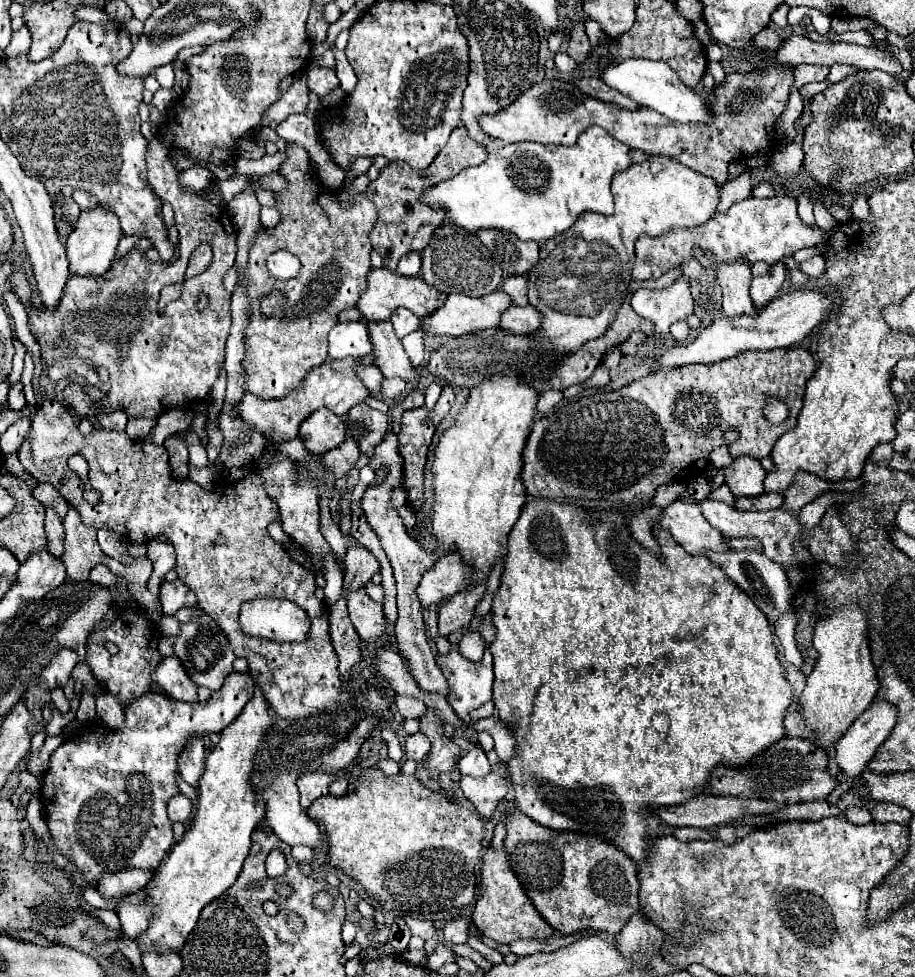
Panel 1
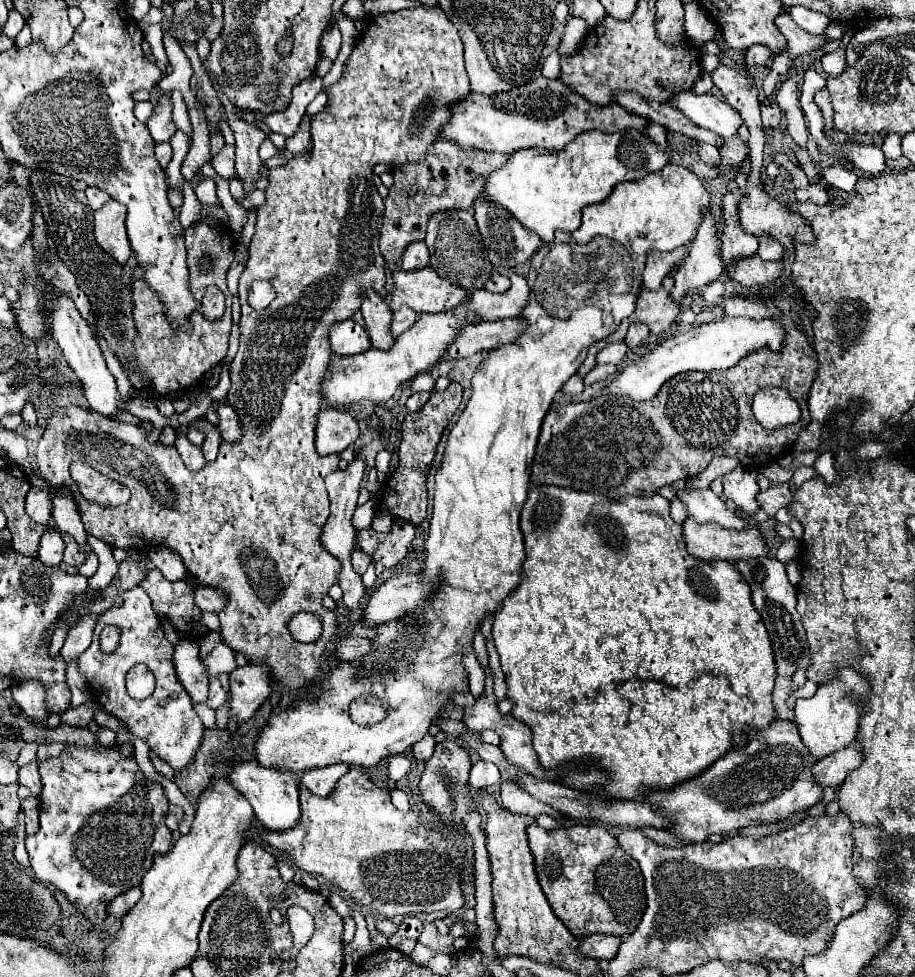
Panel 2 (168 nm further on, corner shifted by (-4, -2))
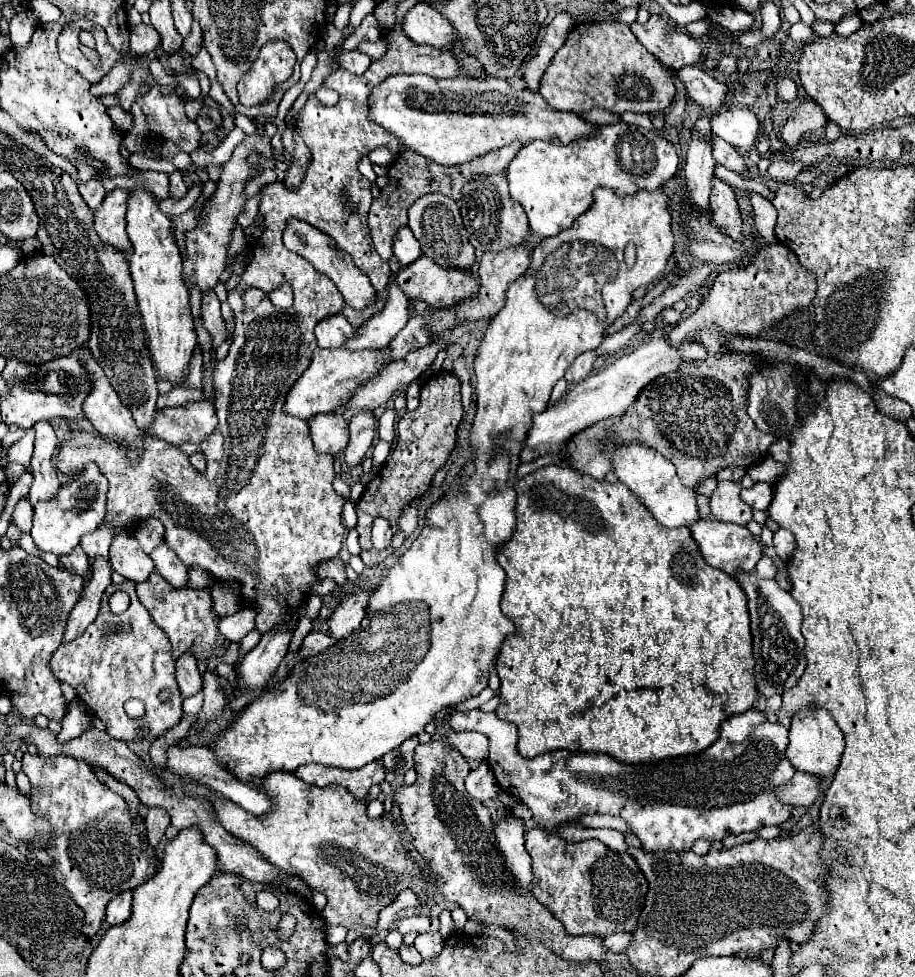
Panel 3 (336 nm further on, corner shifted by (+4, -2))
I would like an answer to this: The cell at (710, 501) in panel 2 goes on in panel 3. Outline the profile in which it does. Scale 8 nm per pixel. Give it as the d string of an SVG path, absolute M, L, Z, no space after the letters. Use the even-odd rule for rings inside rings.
M630 442L630 444L614 444L608 450L608 456L618 480L624 486L628 486L632 494L638 496L640 504L644 504L660 524L664 524L666 528L680 528L692 526L694 522L700 520L696 506L696 492L680 484L676 468L660 452L638 442Z

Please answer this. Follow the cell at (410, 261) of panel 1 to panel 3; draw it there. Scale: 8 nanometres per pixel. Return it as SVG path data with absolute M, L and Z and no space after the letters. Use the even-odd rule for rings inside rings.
M402 226L394 236L394 256L400 260L402 266L408 266L422 256L420 244L414 240L412 230L408 226Z

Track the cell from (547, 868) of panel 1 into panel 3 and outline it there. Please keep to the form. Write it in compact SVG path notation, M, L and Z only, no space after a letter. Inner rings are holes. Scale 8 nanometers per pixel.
M532 828L526 832L526 850L532 858L534 896L558 918L572 936L634 932L644 908L648 880L628 852L610 850L600 840L566 842L554 832Z

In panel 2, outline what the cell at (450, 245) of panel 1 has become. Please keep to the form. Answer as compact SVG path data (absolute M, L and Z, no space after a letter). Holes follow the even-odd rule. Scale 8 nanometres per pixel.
M460 210L460 212L442 212L440 216L432 216L424 242L430 250L430 268L440 278L446 276L448 280L452 280L452 284L460 286L468 294L484 288L494 274L494 266L488 260L488 254L484 250L484 242L472 212Z

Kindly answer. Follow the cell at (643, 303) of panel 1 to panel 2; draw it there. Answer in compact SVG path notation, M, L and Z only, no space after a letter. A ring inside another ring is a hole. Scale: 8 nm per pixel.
M708 212L704 224L698 228L696 242L690 244L688 256L684 258L680 270L674 276L674 288L670 290L670 300L676 306L682 306L690 290L706 288L720 274L722 274L720 236L716 228L716 218Z

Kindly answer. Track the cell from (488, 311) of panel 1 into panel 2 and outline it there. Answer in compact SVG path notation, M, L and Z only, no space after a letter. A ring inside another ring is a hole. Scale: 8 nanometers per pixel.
M466 302L458 304L448 312L422 314L412 328L408 328L400 338L396 338L396 344L388 352L370 348L368 352L356 356L332 356L322 380L320 394L330 406L358 404L362 400L370 400L374 404L388 402L400 384L414 378L414 374L432 368L446 354L446 348L456 340L456 336L460 336L460 332L468 324L476 322L478 314L468 308Z

